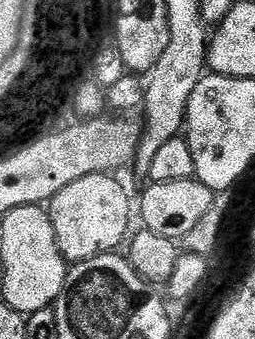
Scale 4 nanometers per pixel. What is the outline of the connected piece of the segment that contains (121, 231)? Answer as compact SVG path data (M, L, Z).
M109 173L88 175L79 177L79 181L71 181L71 185L59 189L59 193L55 193L55 197L49 200L47 210L51 217L51 225L55 225L55 241L63 253L63 257L70 264L82 263L96 255L116 252L120 248L117 246L121 242L121 246L126 242L127 236L130 234L129 218L132 215L134 218L135 215L134 204L133 207L129 204L129 195L125 192L124 185L117 180L117 177Z

